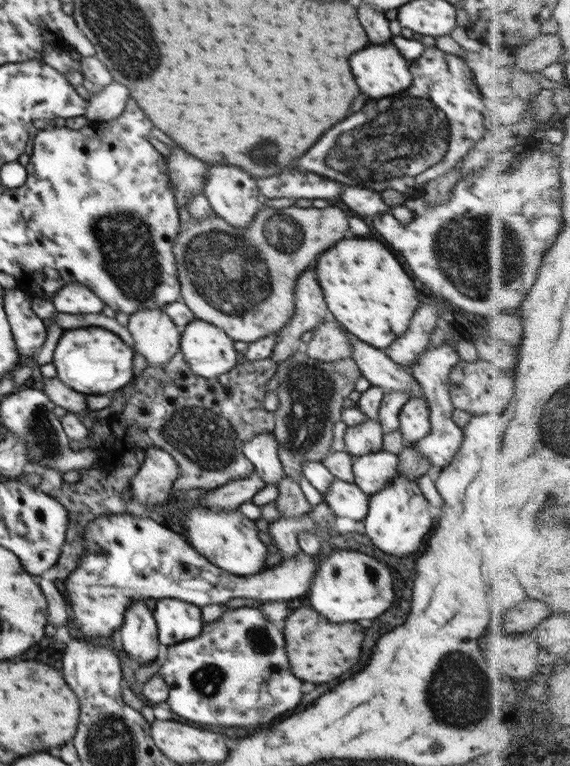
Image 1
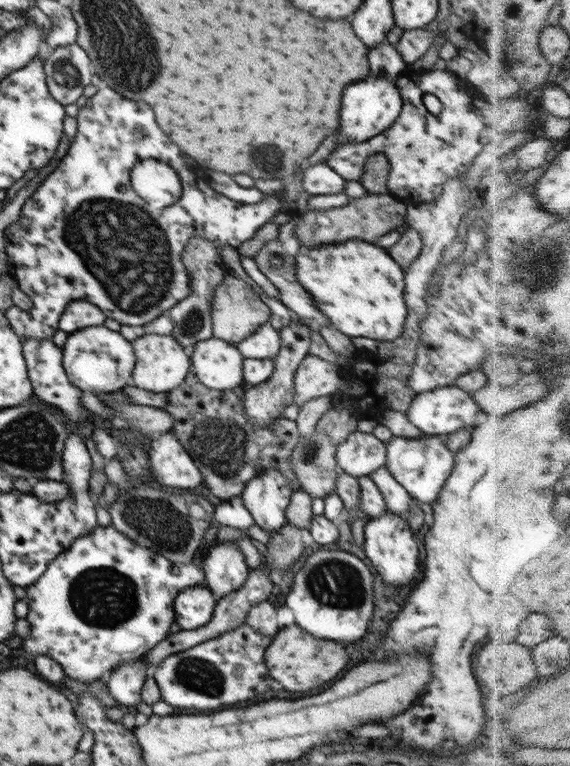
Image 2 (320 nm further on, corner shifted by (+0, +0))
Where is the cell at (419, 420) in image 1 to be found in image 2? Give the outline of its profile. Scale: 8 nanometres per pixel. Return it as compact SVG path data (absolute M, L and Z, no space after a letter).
M454 384L418 393L413 398L406 416L416 428L425 432L426 435L446 437L461 428L473 428L476 424L479 424L482 418L482 410L469 393Z

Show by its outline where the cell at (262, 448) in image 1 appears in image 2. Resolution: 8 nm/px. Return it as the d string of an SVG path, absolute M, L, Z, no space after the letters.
M276 469L252 478L242 492L242 501L256 526L276 533L286 525L286 509L294 490L290 481Z

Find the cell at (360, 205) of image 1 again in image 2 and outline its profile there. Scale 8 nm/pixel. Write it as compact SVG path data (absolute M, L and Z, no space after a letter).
M326 164L308 166L302 172L302 184L311 195L338 194L344 192L347 182L333 168Z

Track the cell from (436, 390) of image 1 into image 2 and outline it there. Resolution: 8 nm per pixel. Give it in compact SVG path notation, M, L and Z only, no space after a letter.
M424 435L420 438L393 436L386 442L385 468L390 475L416 500L432 504L450 477L454 465L454 453L447 447L446 439L440 435Z

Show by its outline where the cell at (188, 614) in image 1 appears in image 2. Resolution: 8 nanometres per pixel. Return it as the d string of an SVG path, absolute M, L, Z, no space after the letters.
M190 587L182 591L173 602L174 621L180 625L181 630L196 630L210 622L214 614L214 607L218 600L209 590L209 587Z

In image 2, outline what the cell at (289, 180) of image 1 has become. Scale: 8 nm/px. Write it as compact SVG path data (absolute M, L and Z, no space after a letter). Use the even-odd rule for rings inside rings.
M101 85L94 96L86 99L75 118L78 121L77 133L66 155L60 159L57 168L45 174L34 194L22 205L18 220L5 228L10 274L31 300L30 318L10 318L12 330L21 338L51 340L59 329L59 318L66 305L74 300L96 304L108 318L114 318L120 324L144 324L147 327L155 318L166 314L164 310L170 310L190 294L191 278L181 257L193 236L211 240L218 252L226 245L238 249L242 242L252 238L260 227L282 211L280 199L284 199L284 190L267 194L256 204L242 204L230 202L220 193L216 196L210 188L200 189L194 170L190 170L190 164L186 162L188 156L182 154L180 148L160 130L154 120L154 112L146 102L132 102L110 87ZM136 130L145 132L142 138L134 137ZM147 158L167 162L176 170L183 184L178 202L158 209L142 200L131 187L132 167ZM119 186L126 186L126 191L120 191Z

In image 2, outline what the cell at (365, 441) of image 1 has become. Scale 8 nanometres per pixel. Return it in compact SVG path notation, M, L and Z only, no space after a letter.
M354 431L337 445L335 460L339 472L358 479L385 467L386 454L386 444L372 433Z

